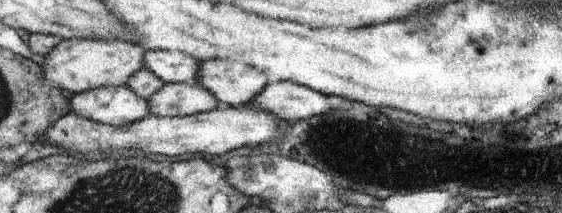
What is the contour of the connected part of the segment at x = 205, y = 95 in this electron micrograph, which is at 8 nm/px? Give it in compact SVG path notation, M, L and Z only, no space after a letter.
M199 82L191 83L190 85L184 83L165 83L161 90L148 101L151 114L159 117L195 115L213 111L217 106L220 106L217 97Z

